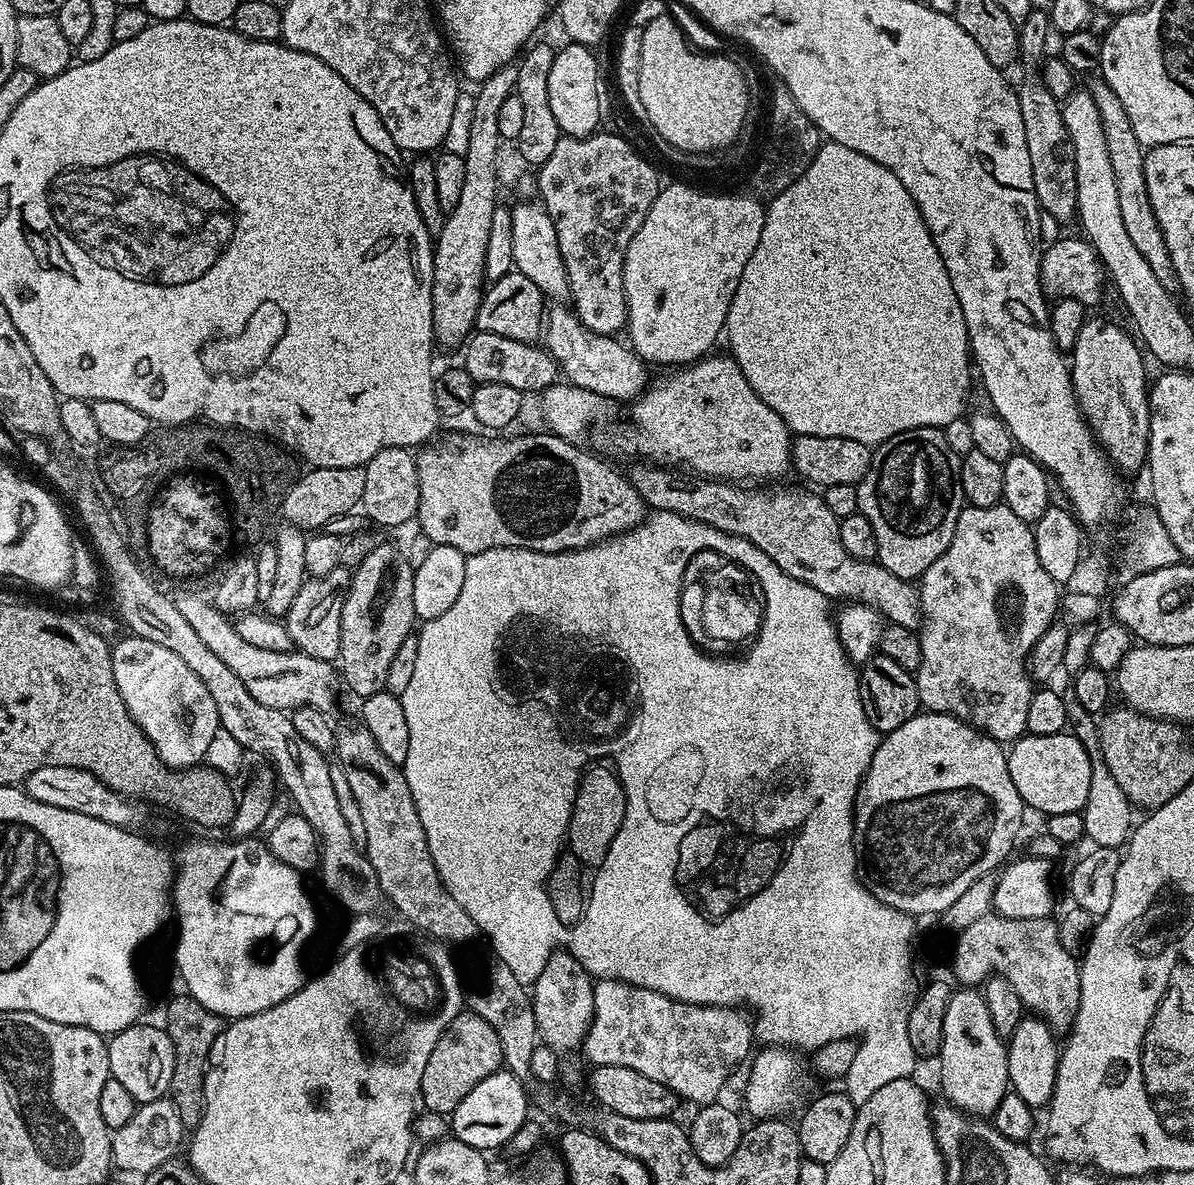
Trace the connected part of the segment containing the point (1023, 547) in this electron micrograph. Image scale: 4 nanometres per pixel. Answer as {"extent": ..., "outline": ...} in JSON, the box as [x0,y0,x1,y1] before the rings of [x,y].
{"extent":[915,503,1058,742],"outline":[[[998,503],[989,508],[973,508],[965,506],[958,514],[958,522],[954,526],[954,538],[950,538],[950,546],[930,566],[925,570],[924,575],[918,581],[918,591],[920,593],[920,614],[921,622],[918,629],[920,638],[920,664],[916,667],[915,677],[920,695],[921,705],[929,712],[941,712],[947,716],[954,716],[961,720],[963,724],[968,724],[977,732],[984,733],[991,740],[1001,742],[1015,742],[1028,732],[1026,726],[1026,710],[1030,710],[1030,698],[1034,691],[1034,681],[1028,671],[1028,657],[1032,655],[1032,647],[1046,634],[1048,627],[1054,623],[1058,614],[1058,596],[1056,592],[1058,585],[1046,570],[1042,570],[1042,562],[1038,562],[1038,552],[1034,550],[1034,538],[1032,528],[1014,510],[1010,510],[1004,503]]]}

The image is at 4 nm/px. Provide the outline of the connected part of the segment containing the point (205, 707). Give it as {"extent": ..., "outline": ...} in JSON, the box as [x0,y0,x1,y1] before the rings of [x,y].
{"extent":[111,634,221,769],"outline":[[[128,634],[125,637],[125,640],[113,643],[111,650],[114,682],[118,682],[118,694],[122,694],[126,710],[130,710],[136,725],[150,738],[162,763],[174,769],[199,765],[206,754],[206,746],[210,746],[214,734],[221,731],[218,706],[214,706],[210,690],[206,690],[198,674],[194,674],[194,670],[190,670],[174,650],[166,650],[166,646],[158,646],[158,642],[150,642],[141,636]]]}

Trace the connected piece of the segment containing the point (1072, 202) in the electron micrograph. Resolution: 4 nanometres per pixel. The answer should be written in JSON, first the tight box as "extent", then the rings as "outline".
{"extent":[1016,75,1076,222],"outline":[[[1039,75],[1032,76],[1018,84],[1016,94],[1018,110],[1022,110],[1022,126],[1026,126],[1026,150],[1030,150],[1030,170],[1034,174],[1034,190],[1041,209],[1061,222],[1067,222],[1076,216],[1076,171],[1074,170],[1074,154],[1064,119],[1060,113],[1061,101],[1049,94]]]}

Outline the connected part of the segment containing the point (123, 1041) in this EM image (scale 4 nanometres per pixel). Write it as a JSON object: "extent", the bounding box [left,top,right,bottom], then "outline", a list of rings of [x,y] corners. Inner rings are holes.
{"extent":[108,1022,174,1105],"outline":[[[137,1022],[120,1032],[111,1033],[108,1061],[111,1079],[122,1082],[123,1088],[136,1100],[137,1105],[163,1100],[169,1095],[170,1078],[174,1078],[174,1042],[167,1031],[156,1024]]]}

